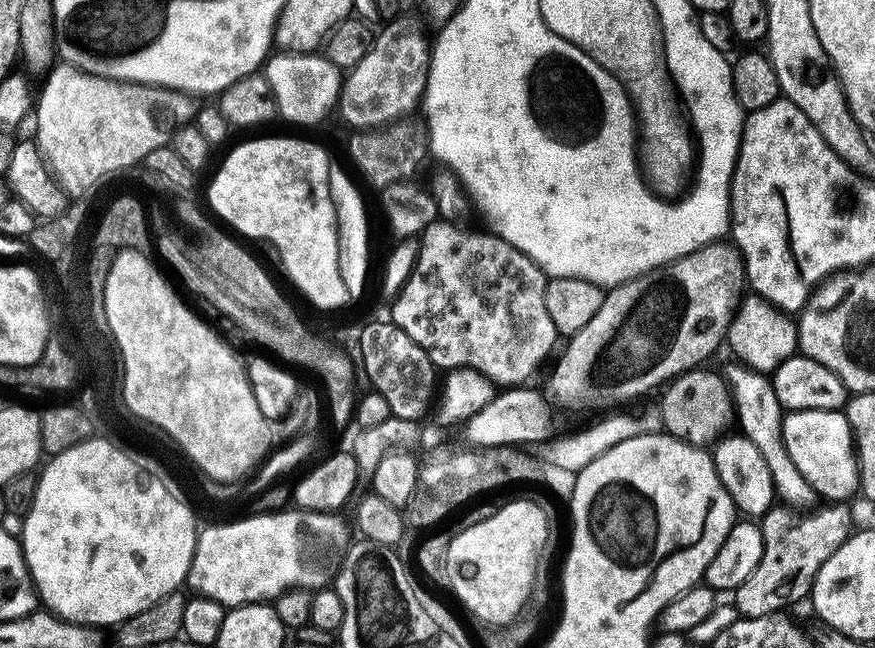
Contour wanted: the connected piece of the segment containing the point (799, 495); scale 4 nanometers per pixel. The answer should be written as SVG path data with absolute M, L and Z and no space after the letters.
M732 362L728 372L726 371L726 379L732 389L734 412L738 417L738 424L740 420L739 431L747 440L754 442L754 446L758 448L758 454L762 456L762 462L766 462L766 470L769 471L772 485L776 488L776 496L780 500L784 499L783 503L789 509L808 507L811 509L813 507L811 504L818 500L818 494L810 486L810 482L806 482L806 478L798 470L798 466L794 466L794 458L790 458L790 454L786 450L784 445L786 412L780 407L778 398L774 394L771 379L763 372L745 368L739 362Z

